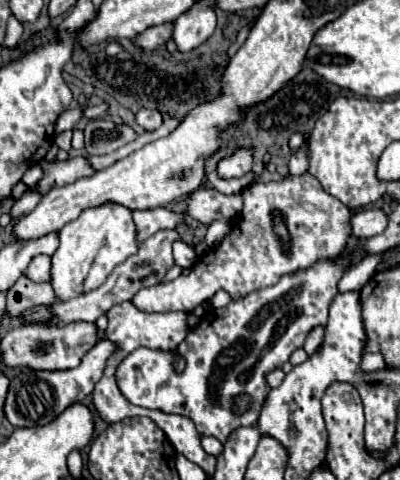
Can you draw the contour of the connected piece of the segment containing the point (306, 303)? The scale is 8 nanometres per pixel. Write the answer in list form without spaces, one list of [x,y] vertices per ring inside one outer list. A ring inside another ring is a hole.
[[[363,248],[341,252],[311,268],[287,274],[273,286],[231,300],[225,308],[209,310],[177,348],[187,362],[183,374],[175,374],[173,370],[175,352],[148,348],[131,352],[117,368],[119,390],[131,404],[191,418],[201,436],[219,440],[219,434],[231,434],[239,424],[253,426],[269,394],[265,376],[289,362],[291,354],[303,348],[307,334],[315,326],[327,324],[329,306],[339,294],[339,280],[349,266],[359,264],[365,256],[367,252]],[[237,392],[249,392],[253,396],[251,410],[241,416],[231,412]]]

